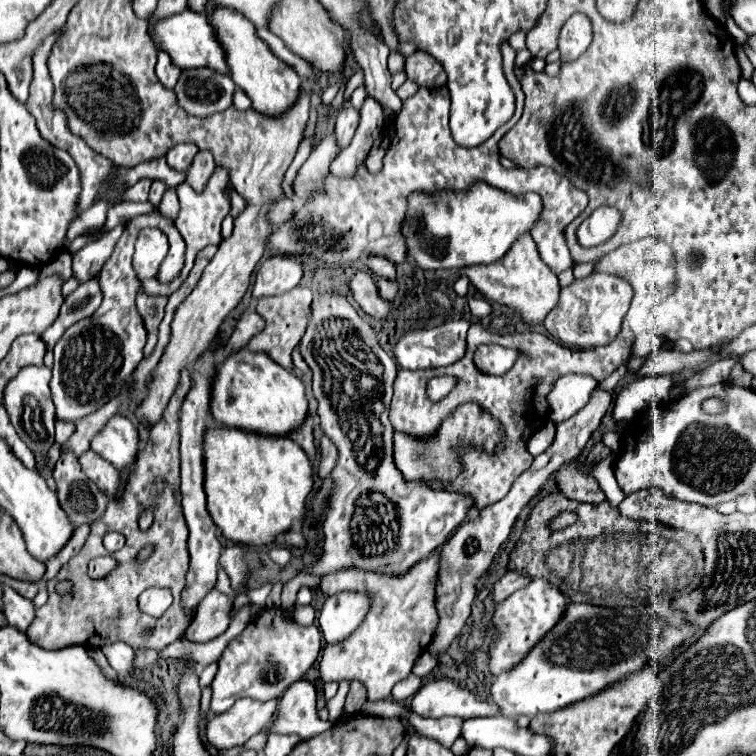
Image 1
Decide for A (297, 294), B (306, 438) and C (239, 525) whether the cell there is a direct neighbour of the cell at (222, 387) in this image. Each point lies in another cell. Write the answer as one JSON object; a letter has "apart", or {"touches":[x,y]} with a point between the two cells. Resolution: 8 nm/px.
{"A":{"touches":[270,358]},"B":{"touches":[301,425]},"C":{"touches":[251,432]}}

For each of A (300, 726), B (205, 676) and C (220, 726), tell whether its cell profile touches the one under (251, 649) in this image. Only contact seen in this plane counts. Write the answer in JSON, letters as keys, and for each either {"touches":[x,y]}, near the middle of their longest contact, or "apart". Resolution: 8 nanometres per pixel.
{"A":{"touches":[289,685]},"B":{"touches":[215,673]},"C":{"touches":[239,699]}}

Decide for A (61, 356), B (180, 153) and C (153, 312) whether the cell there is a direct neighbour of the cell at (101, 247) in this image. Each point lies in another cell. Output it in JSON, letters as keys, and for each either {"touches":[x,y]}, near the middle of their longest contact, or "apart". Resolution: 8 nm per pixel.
{"A":{"touches":[121,235]},"B":"apart","C":"apart"}

